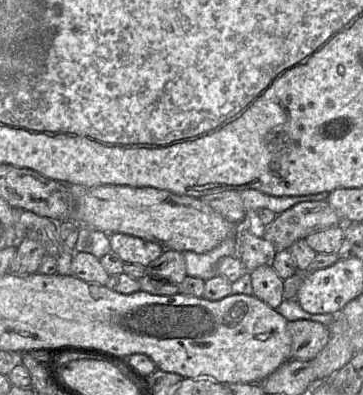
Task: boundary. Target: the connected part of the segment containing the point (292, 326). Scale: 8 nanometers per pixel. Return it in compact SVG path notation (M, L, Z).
M300 319L288 321L287 327L292 340L290 359L311 361L329 341L329 329L322 323Z

